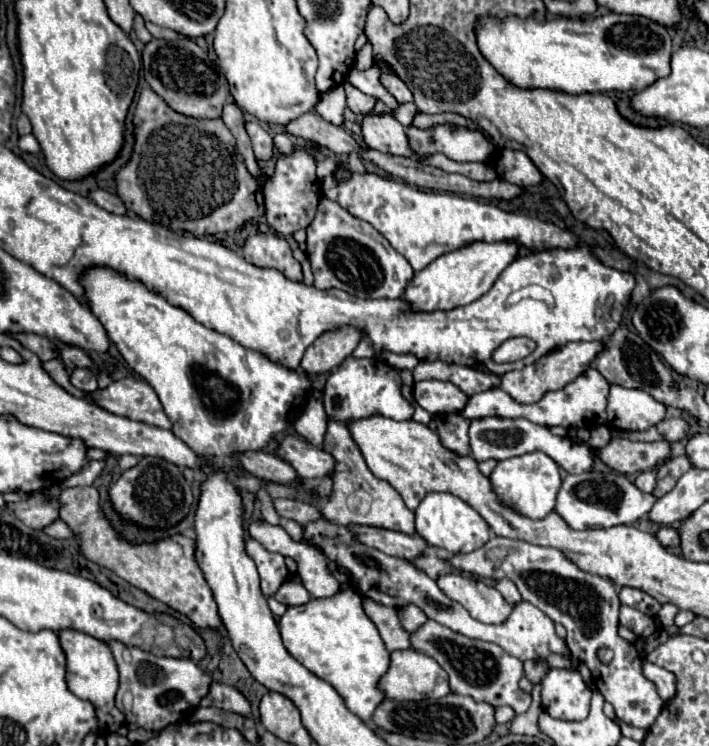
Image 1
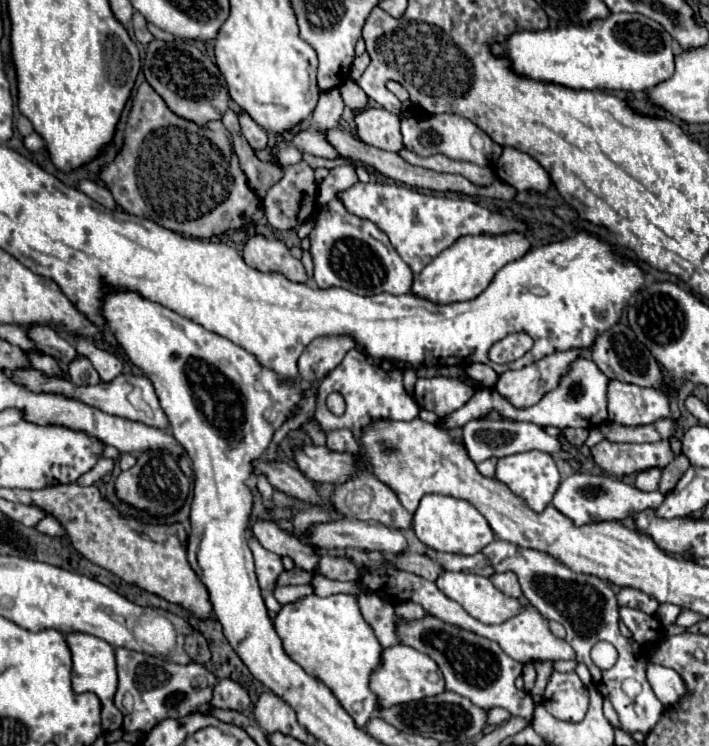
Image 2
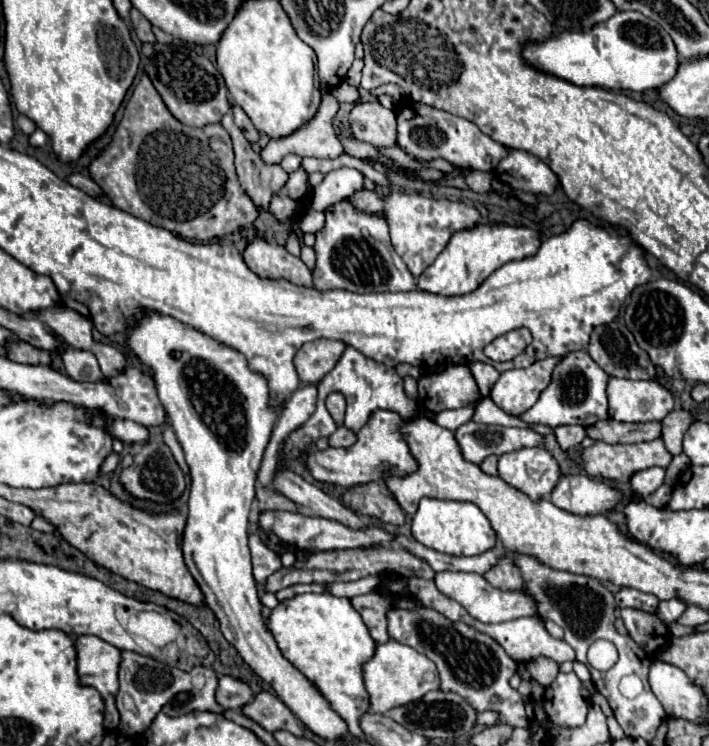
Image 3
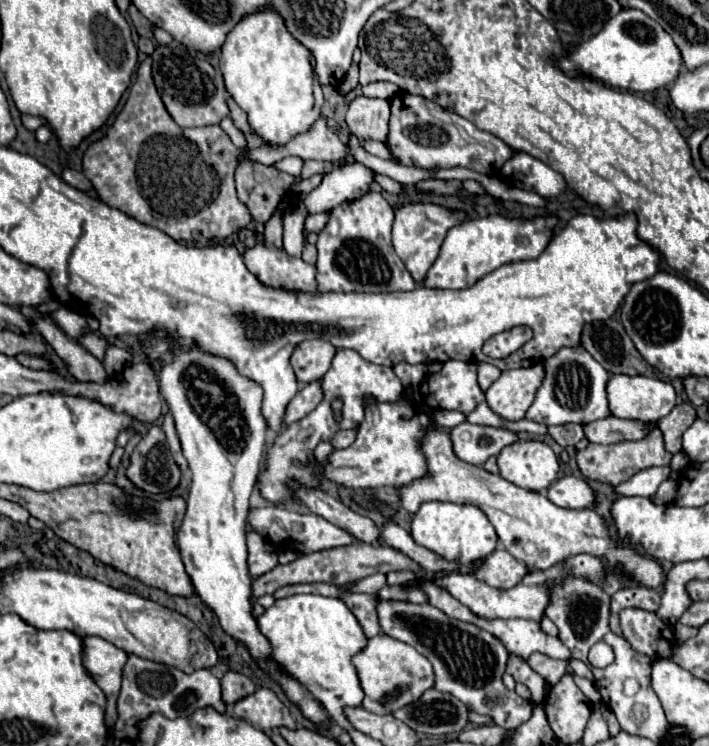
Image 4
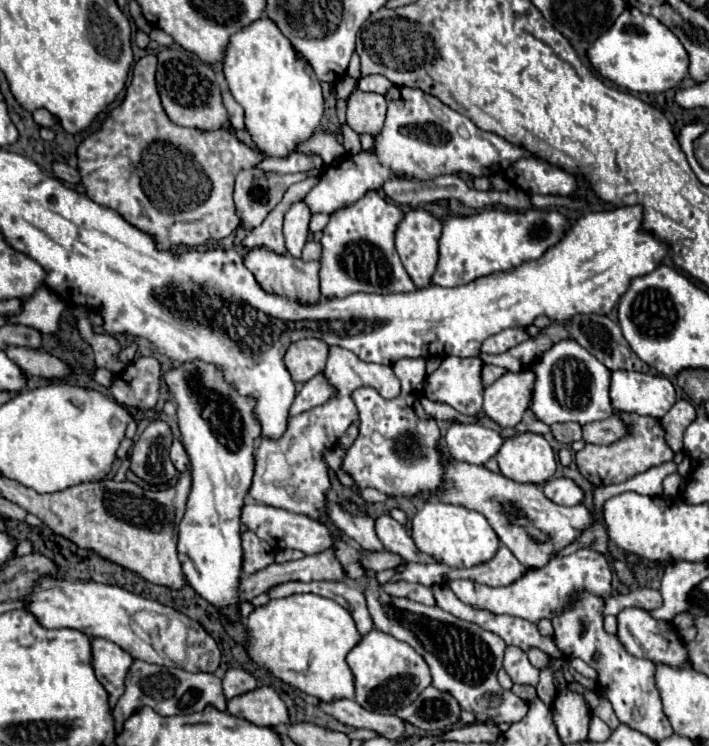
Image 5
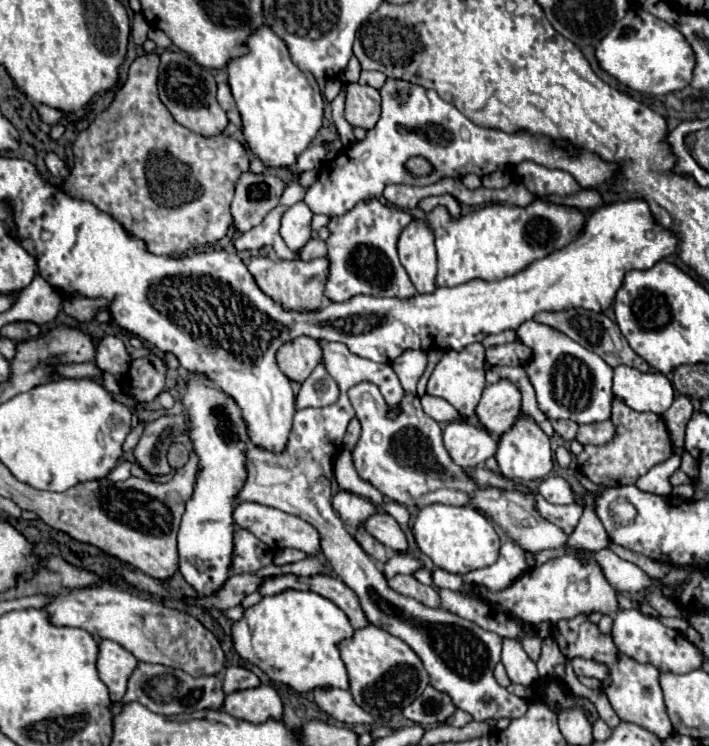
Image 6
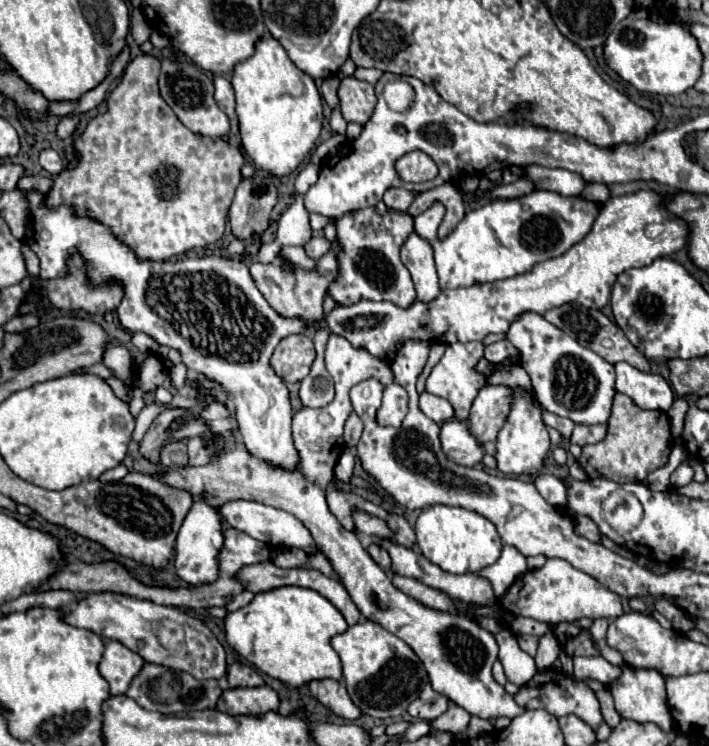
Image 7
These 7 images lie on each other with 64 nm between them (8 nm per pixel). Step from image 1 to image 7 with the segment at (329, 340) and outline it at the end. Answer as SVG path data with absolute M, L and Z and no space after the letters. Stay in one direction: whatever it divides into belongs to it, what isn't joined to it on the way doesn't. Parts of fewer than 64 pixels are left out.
M292 334L280 340L270 358L270 366L284 382L300 382L310 372L314 358L312 338L306 334Z

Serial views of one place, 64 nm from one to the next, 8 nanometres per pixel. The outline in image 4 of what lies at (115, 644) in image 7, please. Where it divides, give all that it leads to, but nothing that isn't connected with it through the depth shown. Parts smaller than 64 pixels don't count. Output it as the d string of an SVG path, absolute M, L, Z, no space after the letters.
M98 636L84 638L84 646L86 646L84 666L88 668L88 672L92 674L92 678L108 698L106 724L112 728L116 722L116 698L120 694L122 668L128 660L128 654L116 648L112 642Z

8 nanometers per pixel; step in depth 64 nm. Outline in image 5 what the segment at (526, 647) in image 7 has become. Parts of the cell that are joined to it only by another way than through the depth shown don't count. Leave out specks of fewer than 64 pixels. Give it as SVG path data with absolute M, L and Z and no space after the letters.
M528 648L526 654L528 654L530 662L532 662L536 668L544 668L546 662L548 662L548 656L546 656L542 650L538 650L538 648Z

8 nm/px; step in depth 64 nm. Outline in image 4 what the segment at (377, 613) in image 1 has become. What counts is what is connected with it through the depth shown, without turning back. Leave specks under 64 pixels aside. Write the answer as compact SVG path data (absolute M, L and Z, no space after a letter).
M318 582L318 584L290 584L290 586L284 586L284 588L274 592L274 598L286 598L286 596L292 596L292 594L322 594L322 596L338 598L358 618L358 622L360 622L360 626L362 626L362 630L368 638L382 632L380 624L376 620L376 598L370 596L370 594L352 592L350 586L336 586L336 584Z

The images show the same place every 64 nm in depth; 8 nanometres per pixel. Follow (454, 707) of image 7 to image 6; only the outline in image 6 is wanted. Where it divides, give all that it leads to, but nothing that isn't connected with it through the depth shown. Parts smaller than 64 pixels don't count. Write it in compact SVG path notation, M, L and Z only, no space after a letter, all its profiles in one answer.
M454 710L454 714L444 722L444 724L448 724L448 726L456 726L456 728L462 728L462 726L466 726L468 722L472 720L472 716L468 714L468 712L464 712L464 710Z

